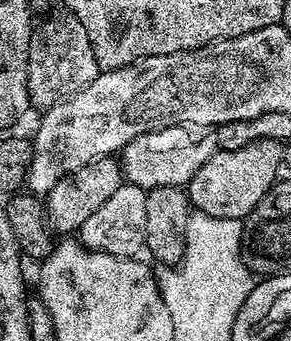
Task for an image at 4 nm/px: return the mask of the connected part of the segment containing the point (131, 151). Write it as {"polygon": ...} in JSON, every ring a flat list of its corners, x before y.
{"polygon":[[176,123,173,127,161,127,135,137,119,152,121,174,124,182,146,189,151,187,184,188,203,169,213,152,217,150,215,130,194,123]]}

